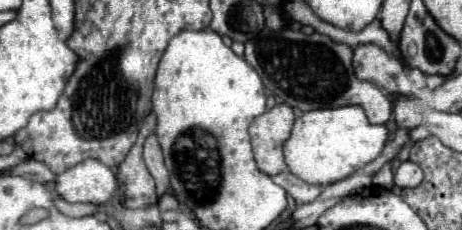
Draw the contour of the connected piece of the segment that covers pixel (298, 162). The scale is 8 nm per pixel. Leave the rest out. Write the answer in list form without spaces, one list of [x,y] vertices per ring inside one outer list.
[[[357,105],[337,109],[315,109],[303,113],[285,141],[285,163],[293,175],[313,185],[341,181],[381,155],[389,131],[385,125],[369,123],[365,111]]]

